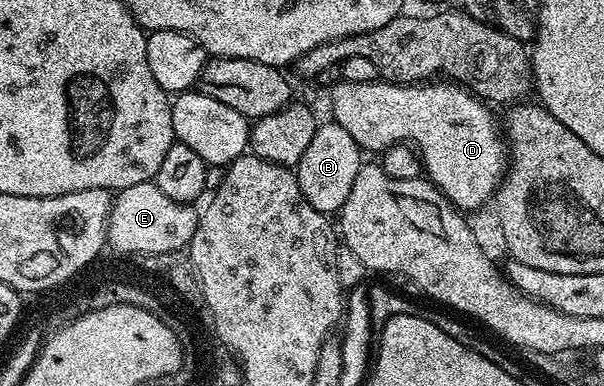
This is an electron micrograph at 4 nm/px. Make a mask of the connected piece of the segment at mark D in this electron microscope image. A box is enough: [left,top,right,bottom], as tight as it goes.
[331,80,510,212]

